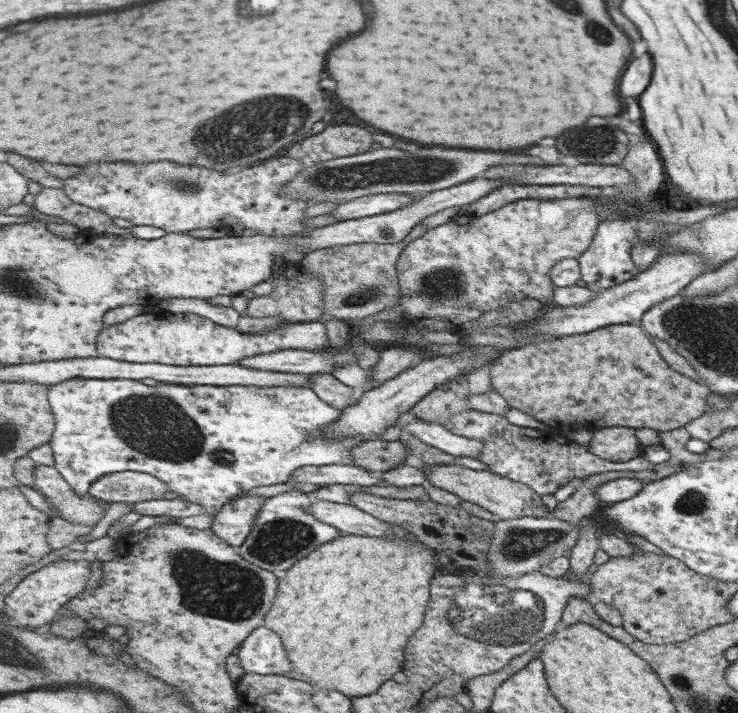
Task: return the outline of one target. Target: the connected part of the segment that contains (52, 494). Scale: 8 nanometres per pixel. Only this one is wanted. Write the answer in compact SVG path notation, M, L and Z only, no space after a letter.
M37 466L34 486L52 504L57 517L73 524L95 526L103 520L111 504L109 500L97 499L91 494L77 495L77 491L54 466Z

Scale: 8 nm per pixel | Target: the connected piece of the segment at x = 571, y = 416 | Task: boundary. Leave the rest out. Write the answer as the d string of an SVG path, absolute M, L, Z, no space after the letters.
M639 323L614 324L588 333L503 349L492 368L493 388L509 407L562 429L583 428L593 432L608 427L629 427L652 428L661 433L681 428L707 410L708 387L669 367Z

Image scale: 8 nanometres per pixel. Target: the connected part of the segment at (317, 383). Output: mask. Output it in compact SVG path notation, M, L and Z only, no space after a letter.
M313 373L310 380L312 389L328 406L340 410L357 400L352 397L352 389L339 382L331 373Z

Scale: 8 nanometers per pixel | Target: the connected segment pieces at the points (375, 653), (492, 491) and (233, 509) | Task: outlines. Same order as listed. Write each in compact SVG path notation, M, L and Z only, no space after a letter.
M343 535L333 541L316 546L313 552L308 554L308 557L297 562L287 570L285 577L280 578L278 592L281 594L277 594L277 606L273 606L273 614L269 614L269 622L267 622L269 628L277 630L277 634L281 634L281 638L285 638L285 646L289 646L289 658L293 660L297 672L289 673L288 676L301 678L305 682L313 683L327 690L339 691L348 697L362 697L375 693L382 683L389 680L401 668L403 648L407 644L407 638L423 622L423 610L425 610L427 596L429 596L429 580L433 576L435 576L435 564L431 560L431 552L417 540L404 541L401 539L399 542L395 542L395 540L386 538L381 540L381 538L353 538L353 536Z
M420 462L417 466L424 470L426 485L433 485L442 488L443 490L457 496L460 500L471 502L472 504L479 506L482 510L485 510L490 515L496 515L499 517L499 520L515 520L516 518L529 516L537 518L550 516L547 514L546 507L543 505L543 502L541 502L540 496L536 495L528 486L525 486L520 482L515 482L513 479L508 479L501 475L491 473L489 470L472 470L459 464L428 465Z
M263 496L232 500L216 514L212 530L231 546L240 547L252 534L265 502Z

